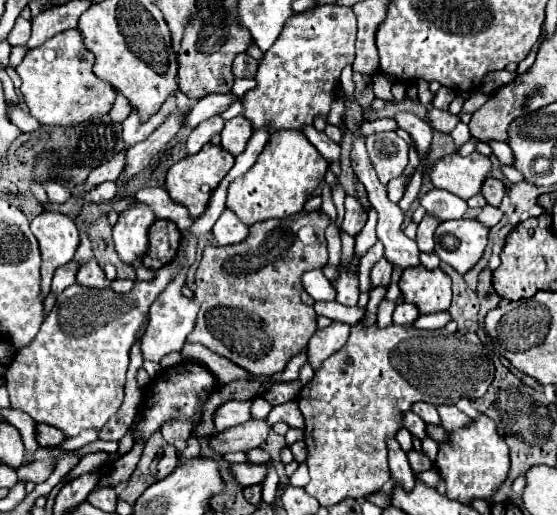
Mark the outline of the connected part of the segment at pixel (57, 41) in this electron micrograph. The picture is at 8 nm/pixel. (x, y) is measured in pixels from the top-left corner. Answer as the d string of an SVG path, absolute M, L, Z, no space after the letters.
M76 28L56 34L36 50L28 50L16 72L22 78L20 90L30 114L48 126L78 126L108 114L116 100L116 90L96 78L92 66L94 54L84 46L84 38Z

